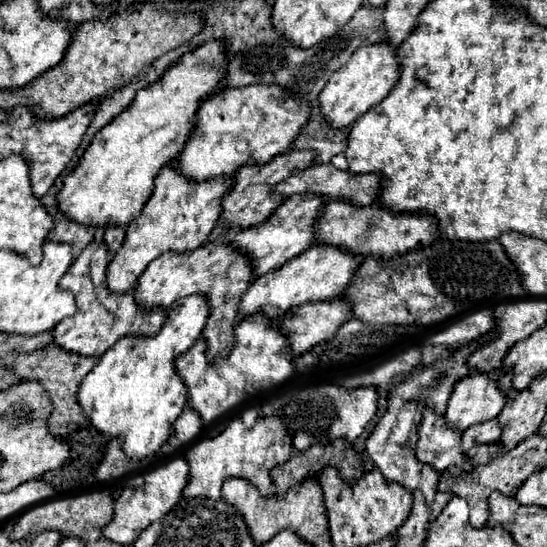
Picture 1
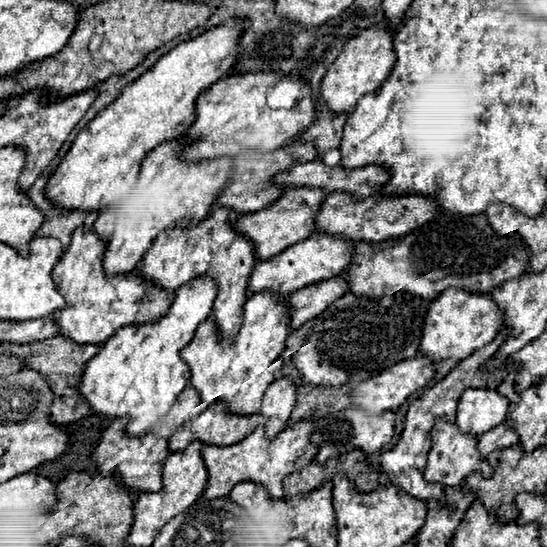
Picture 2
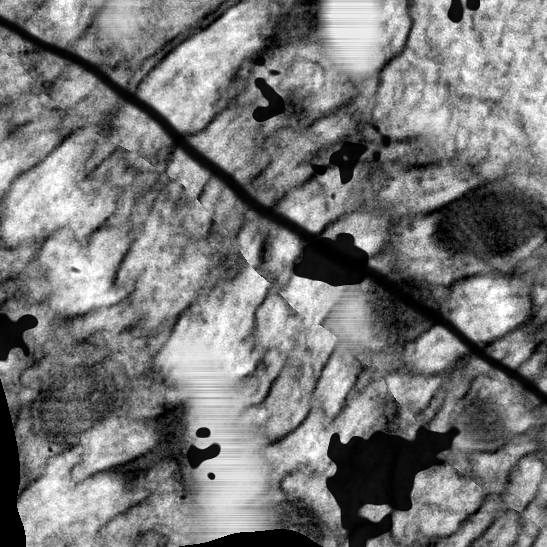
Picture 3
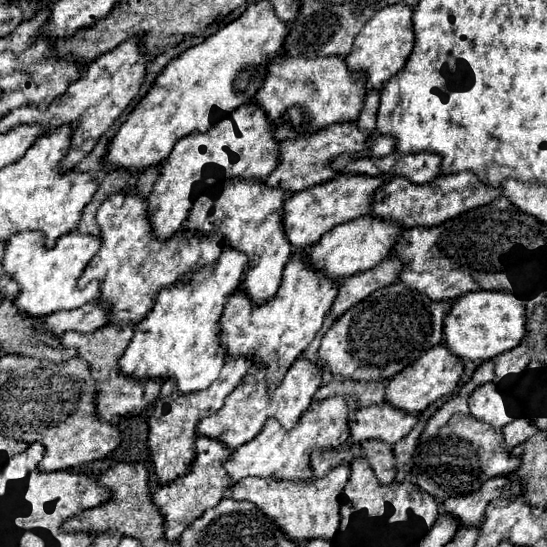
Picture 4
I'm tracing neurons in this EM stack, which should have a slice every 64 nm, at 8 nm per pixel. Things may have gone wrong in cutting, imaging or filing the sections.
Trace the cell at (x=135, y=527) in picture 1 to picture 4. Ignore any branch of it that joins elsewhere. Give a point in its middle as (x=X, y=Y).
(x=181, y=504)

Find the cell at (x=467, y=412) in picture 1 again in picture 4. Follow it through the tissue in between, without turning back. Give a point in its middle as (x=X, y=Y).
(x=497, y=409)

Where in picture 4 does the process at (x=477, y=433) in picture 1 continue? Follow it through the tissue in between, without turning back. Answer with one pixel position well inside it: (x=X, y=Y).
(x=518, y=431)

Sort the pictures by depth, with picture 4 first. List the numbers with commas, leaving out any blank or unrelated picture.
4, 3, 2, 1

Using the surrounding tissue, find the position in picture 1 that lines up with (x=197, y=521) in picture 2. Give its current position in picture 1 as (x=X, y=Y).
(x=187, y=515)

